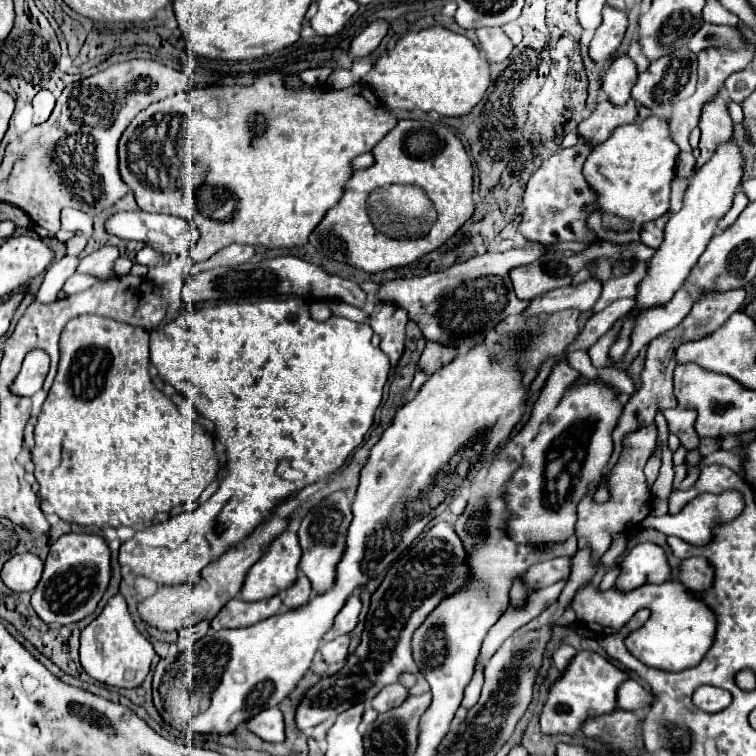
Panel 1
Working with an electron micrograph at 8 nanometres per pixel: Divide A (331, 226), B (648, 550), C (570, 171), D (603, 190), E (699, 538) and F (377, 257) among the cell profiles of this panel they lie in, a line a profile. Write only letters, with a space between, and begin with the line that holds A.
A F
B
C
D
E

